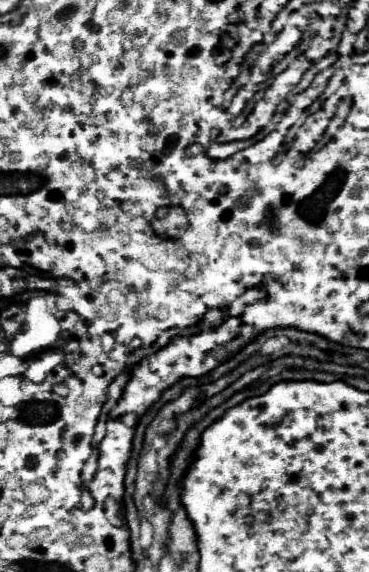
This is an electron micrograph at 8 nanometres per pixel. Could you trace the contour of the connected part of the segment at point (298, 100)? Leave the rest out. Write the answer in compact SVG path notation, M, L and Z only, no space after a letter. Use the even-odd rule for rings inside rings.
M309 88L293 98L293 102L291 103L295 106L295 108L297 108L298 112L299 110L306 110L312 105L313 102L318 100L319 95L320 94L316 89Z

